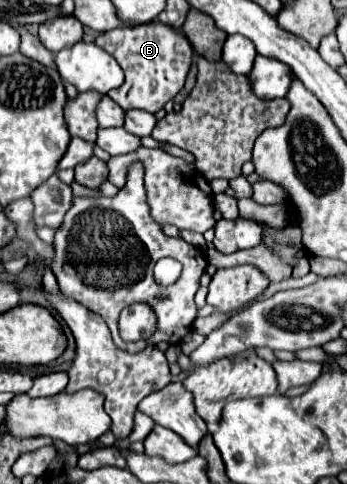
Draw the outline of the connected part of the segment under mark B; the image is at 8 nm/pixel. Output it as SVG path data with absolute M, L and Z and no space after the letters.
M159 21L101 33L95 43L109 55L113 55L125 71L125 83L107 93L125 111L143 109L157 113L159 109L163 109L163 105L183 89L187 71L193 61L193 47L185 39L185 35Z

